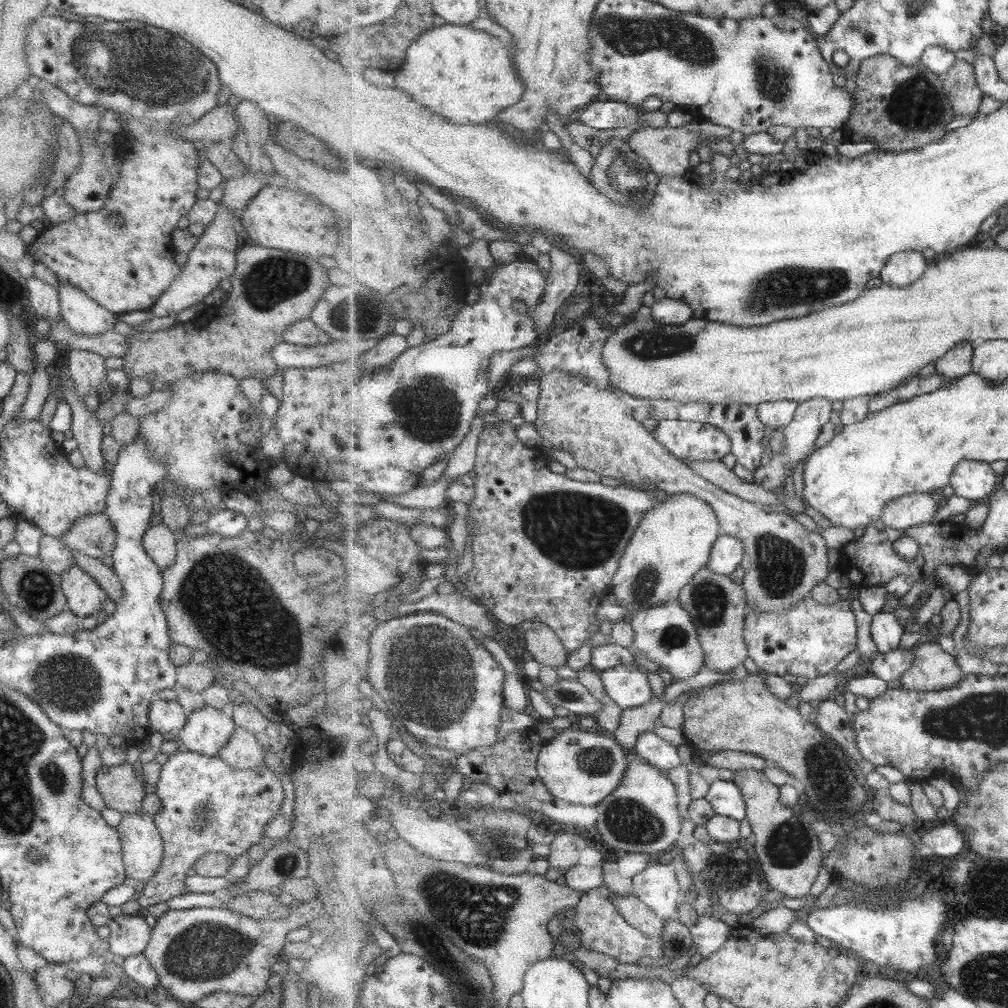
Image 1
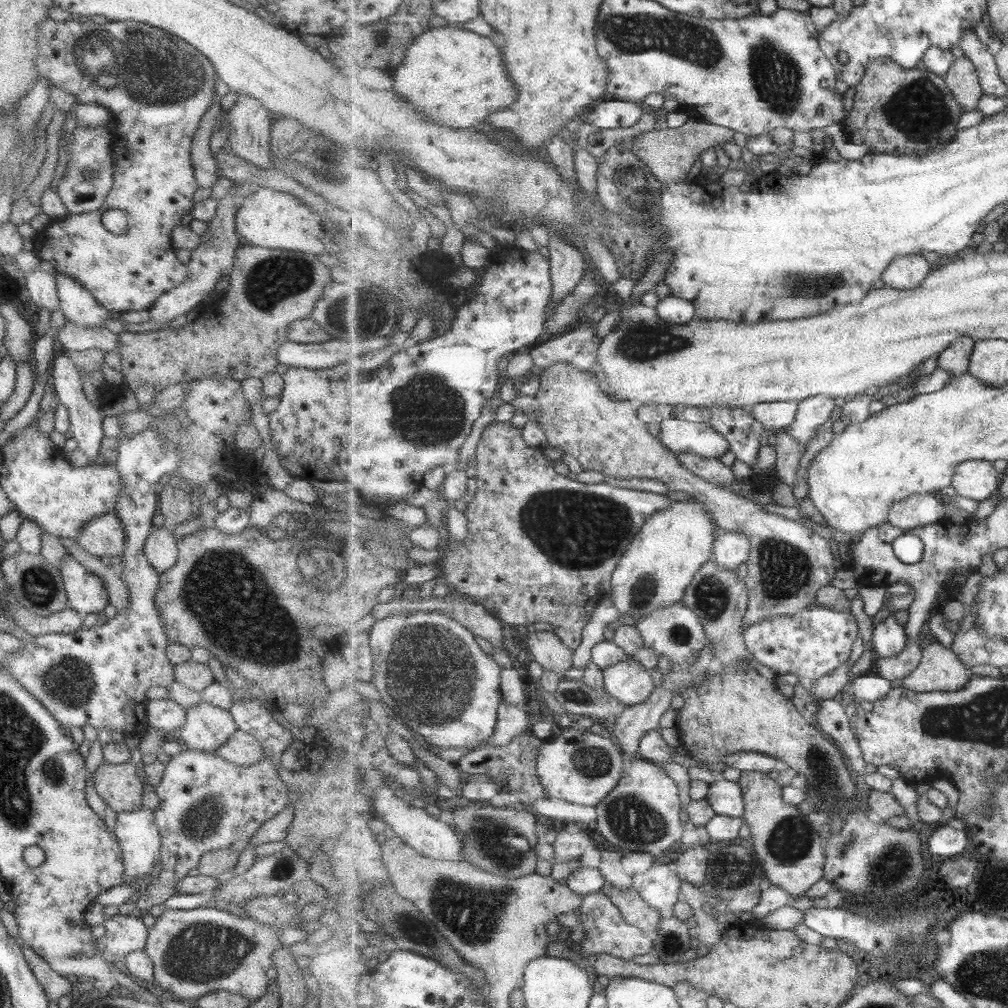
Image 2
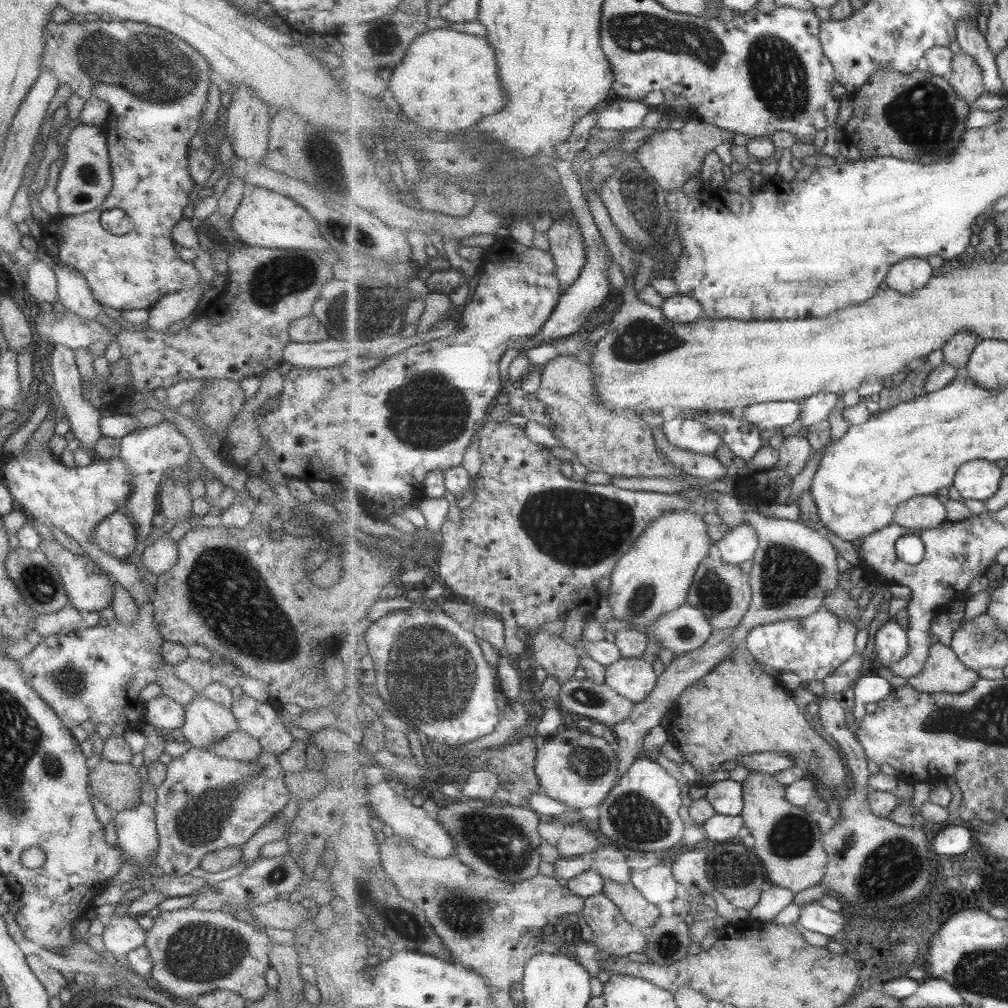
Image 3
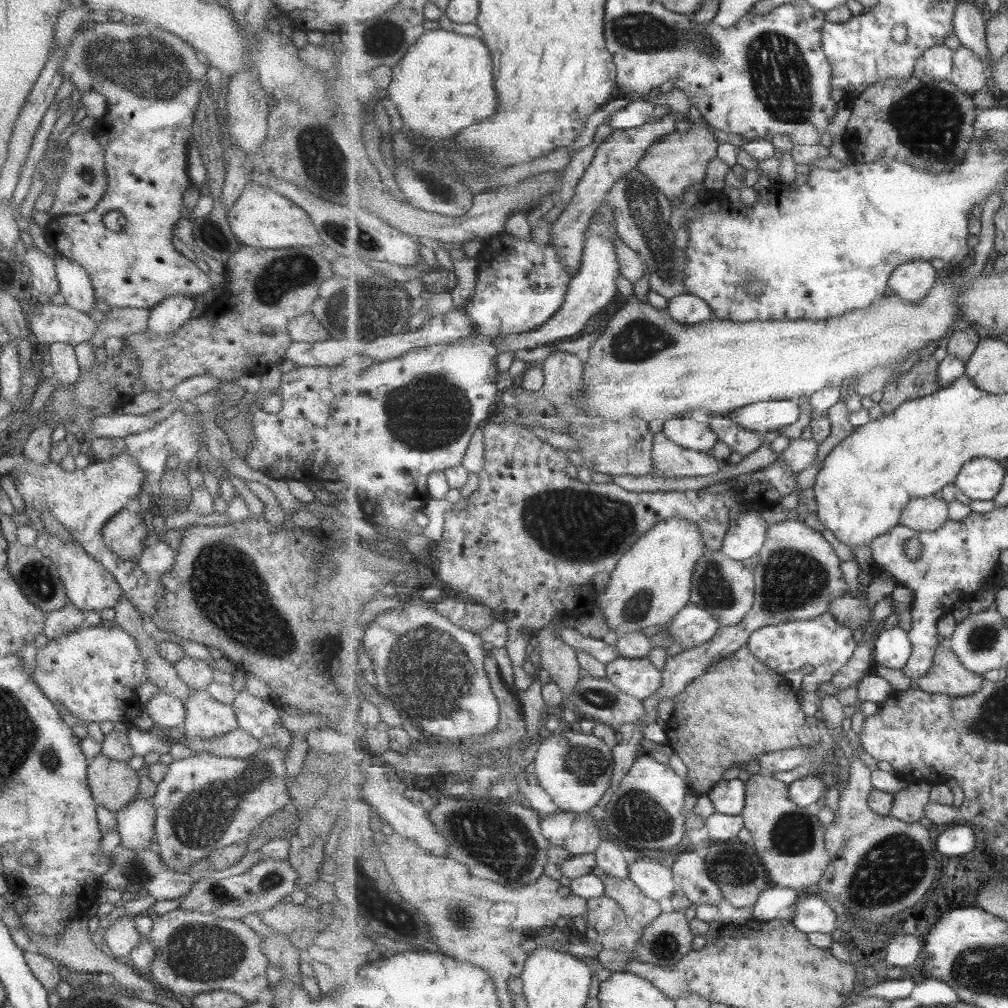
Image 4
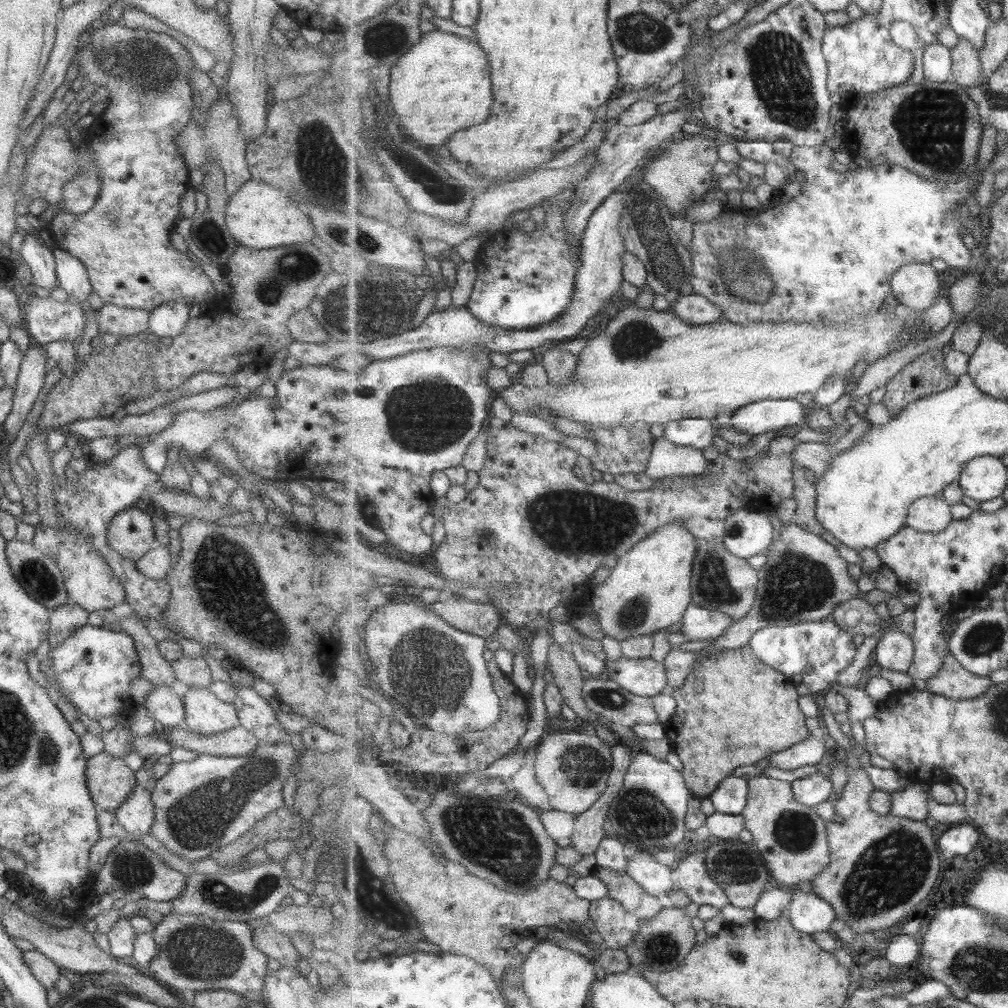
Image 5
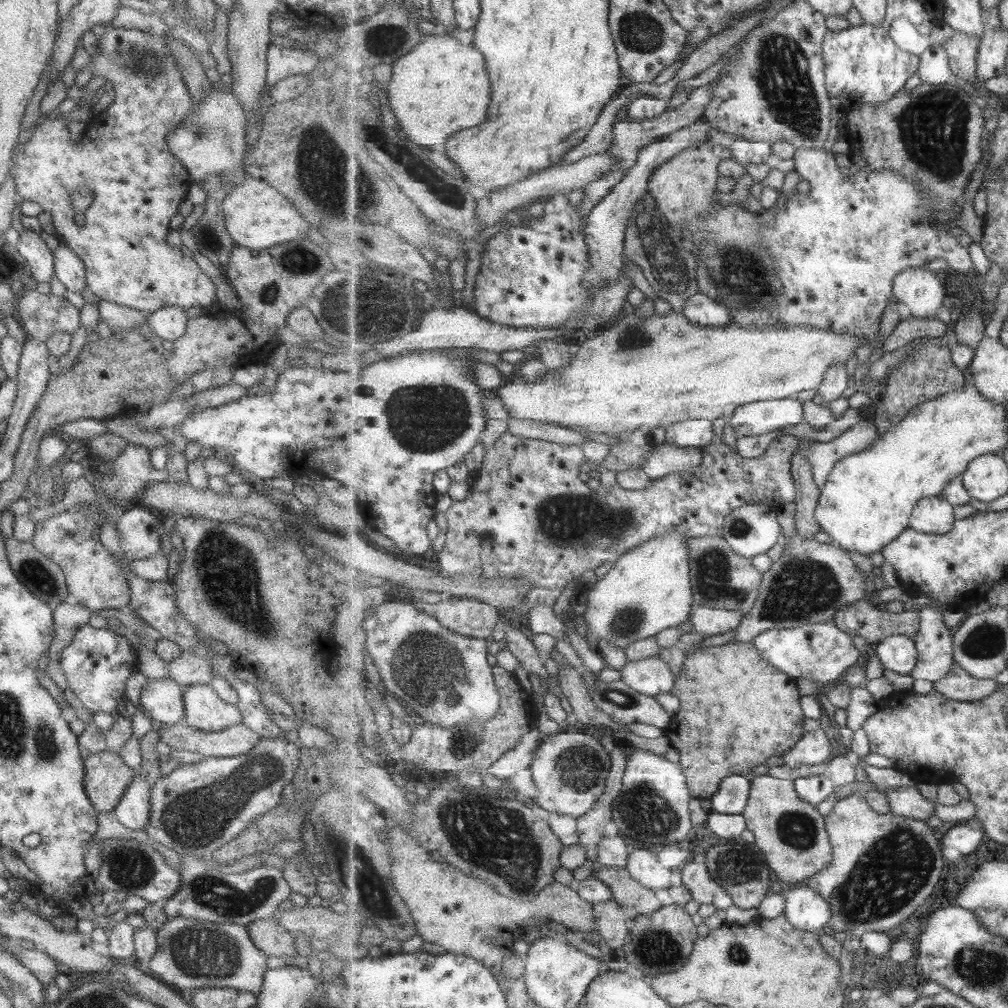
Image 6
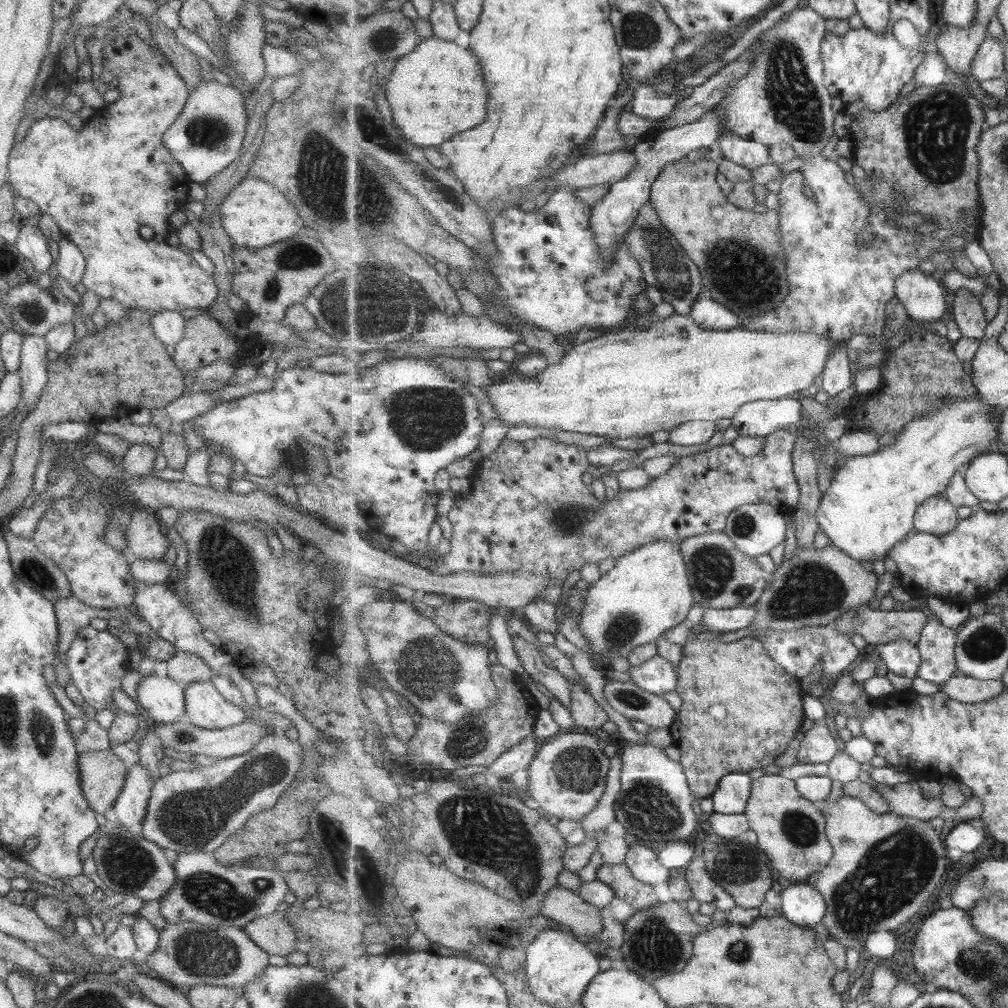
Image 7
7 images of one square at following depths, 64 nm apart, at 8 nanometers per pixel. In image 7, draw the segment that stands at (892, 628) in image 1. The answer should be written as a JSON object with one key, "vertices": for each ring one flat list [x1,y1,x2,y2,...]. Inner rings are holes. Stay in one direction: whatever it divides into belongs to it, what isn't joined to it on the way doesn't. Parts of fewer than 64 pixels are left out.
{"vertices":[[900,638,880,647,879,657,894,674,914,680,921,667,921,652,918,645]]}

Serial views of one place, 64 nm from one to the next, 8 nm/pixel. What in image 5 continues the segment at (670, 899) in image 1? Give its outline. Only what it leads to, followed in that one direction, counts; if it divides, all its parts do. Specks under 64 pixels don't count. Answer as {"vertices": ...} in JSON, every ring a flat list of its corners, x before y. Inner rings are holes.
{"vertices":[[645,851,637,852,628,863,627,872,653,896,665,894,674,889,673,874,674,868,661,864,656,855]]}

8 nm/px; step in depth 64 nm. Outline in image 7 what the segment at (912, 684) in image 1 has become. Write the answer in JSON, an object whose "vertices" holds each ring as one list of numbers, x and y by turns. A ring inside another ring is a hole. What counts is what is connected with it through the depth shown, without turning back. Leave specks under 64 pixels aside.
{"vertices":[[961,670,953,675,951,681,945,682,941,692,947,693,949,697,967,704,987,702,997,698,1005,692,1006,685,1000,680,981,681,965,675]]}

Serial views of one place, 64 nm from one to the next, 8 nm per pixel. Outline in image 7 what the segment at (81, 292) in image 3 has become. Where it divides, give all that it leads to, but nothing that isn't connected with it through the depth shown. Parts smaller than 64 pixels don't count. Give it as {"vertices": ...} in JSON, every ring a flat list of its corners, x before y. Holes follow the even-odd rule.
{"vertices":[[64,236,59,240,58,246,56,271,61,278,74,287,81,283,85,270,85,259,77,250,77,246]]}

